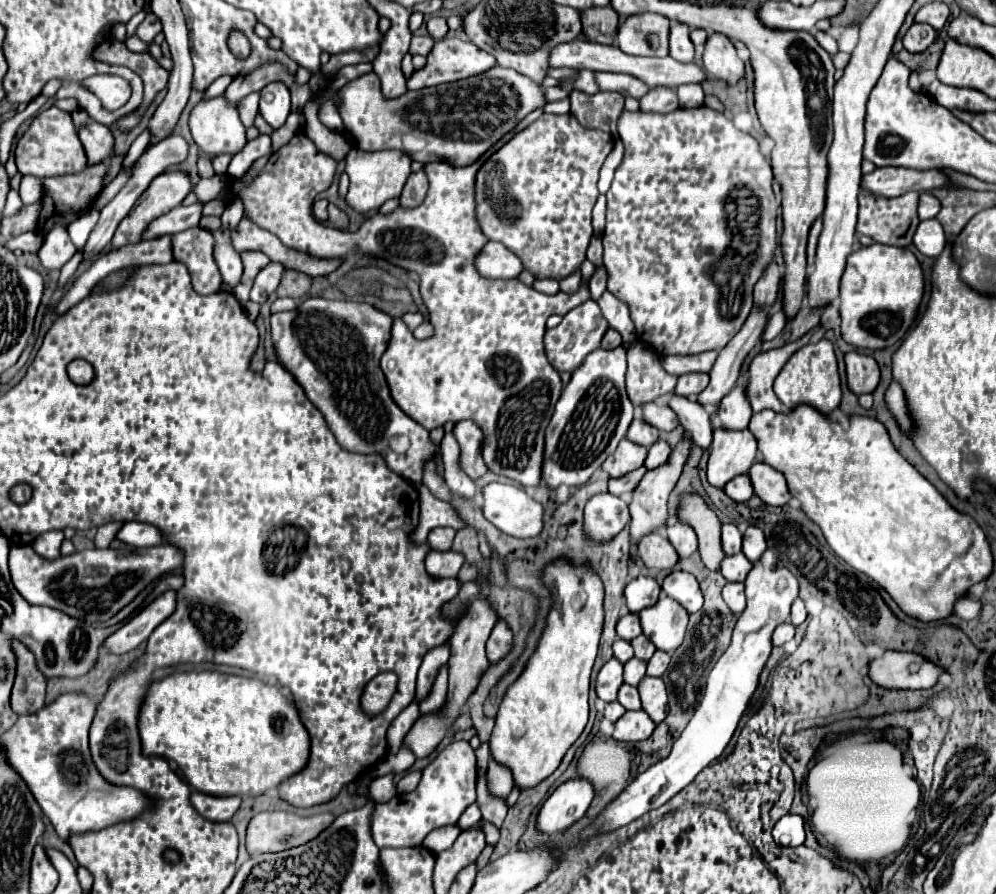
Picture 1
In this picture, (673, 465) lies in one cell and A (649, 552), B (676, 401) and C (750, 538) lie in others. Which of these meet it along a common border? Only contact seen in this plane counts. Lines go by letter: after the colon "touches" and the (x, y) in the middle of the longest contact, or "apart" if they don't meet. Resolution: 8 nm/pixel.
A: touches (641, 537)
B: touches (690, 435)
C: apart

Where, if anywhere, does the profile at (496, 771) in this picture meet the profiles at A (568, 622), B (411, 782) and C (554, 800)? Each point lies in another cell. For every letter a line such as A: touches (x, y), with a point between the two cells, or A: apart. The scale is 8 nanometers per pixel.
A: touches (511, 776)
B: apart
C: apart

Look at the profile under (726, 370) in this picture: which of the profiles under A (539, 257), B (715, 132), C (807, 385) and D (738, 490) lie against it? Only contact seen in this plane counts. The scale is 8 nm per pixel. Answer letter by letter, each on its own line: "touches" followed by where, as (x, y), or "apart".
A: apart
B: touches (739, 331)
C: apart
D: apart

